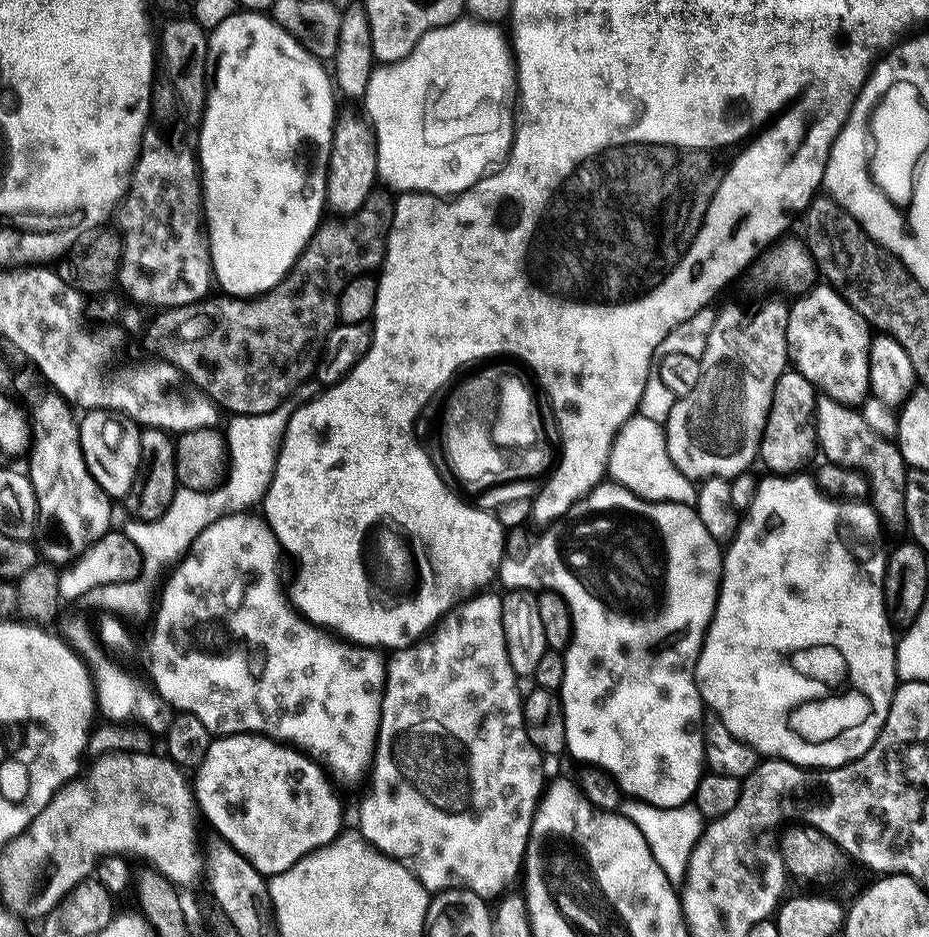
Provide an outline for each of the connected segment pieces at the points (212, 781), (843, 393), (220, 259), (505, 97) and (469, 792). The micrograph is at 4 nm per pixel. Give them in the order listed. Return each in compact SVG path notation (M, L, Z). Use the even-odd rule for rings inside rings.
M243 732L233 736L216 736L206 750L202 762L196 765L194 775L196 775L196 780L194 779L194 800L202 813L203 819L205 816L212 823L212 828L216 831L213 833L219 839L226 841L230 846L234 846L234 850L246 857L254 866L254 870L258 870L266 878L282 874L282 870L290 870L290 866L294 866L294 862L298 862L303 856L318 850L322 846L326 846L342 831L340 823L344 820L344 812L340 809L340 800L336 797L335 792L337 789L327 771L317 764L311 756L304 755L298 748L281 744L279 740L272 740L268 736L258 736L255 732Z
M827 282L819 283L799 295L793 305L788 308L788 324L784 328L788 343L788 358L791 367L802 374L802 378L809 380L817 393L826 395L839 404L860 406L870 396L870 346L872 345L873 329L846 302L836 289Z
M238 10L230 18L226 18L222 26L211 29L208 37L208 55L214 61L214 67L210 72L208 101L204 103L204 114L198 124L200 127L198 181L202 189L204 216L208 219L208 230L206 226L208 259L212 262L212 275L218 288L220 284L221 293L251 298L270 291L284 281L285 274L294 267L302 250L325 219L328 198L328 163L332 153L332 131L336 129L338 115L337 93L334 91L334 80L329 69L328 72L324 69L327 67L319 58L311 56L285 28L278 26L271 15L260 10Z
M461 18L422 34L406 58L373 67L362 97L363 111L376 134L377 177L397 188L397 193L430 192L451 198L508 159L518 123L514 115L518 89L514 53L505 29L500 28L484 20Z
M492 590L473 594L463 604L450 609L436 627L423 638L409 643L407 648L397 648L387 657L388 677L384 683L380 729L376 735L376 755L372 758L370 781L372 790L360 804L360 825L358 831L369 840L378 851L406 866L422 882L429 893L445 892L448 888L469 888L474 894L485 898L499 897L504 887L512 879L519 877L524 863L524 851L528 845L528 835L532 819L536 813L536 803L546 787L542 754L530 742L524 725L524 702L522 691L516 683L516 671L510 666L506 650L506 634L502 630L502 599Z

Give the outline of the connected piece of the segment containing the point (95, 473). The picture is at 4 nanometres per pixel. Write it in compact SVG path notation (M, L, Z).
M107 408L87 409L79 417L78 423L80 449L94 482L98 482L98 486L102 486L102 490L110 498L127 496L136 481L136 475L140 472L141 429L127 416L109 411Z

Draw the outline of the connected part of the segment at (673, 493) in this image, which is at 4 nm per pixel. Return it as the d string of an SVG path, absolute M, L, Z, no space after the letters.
M637 414L618 430L608 459L607 475L623 488L629 488L643 500L665 500L675 504L695 505L697 485L674 466L666 446L666 432L656 420Z

